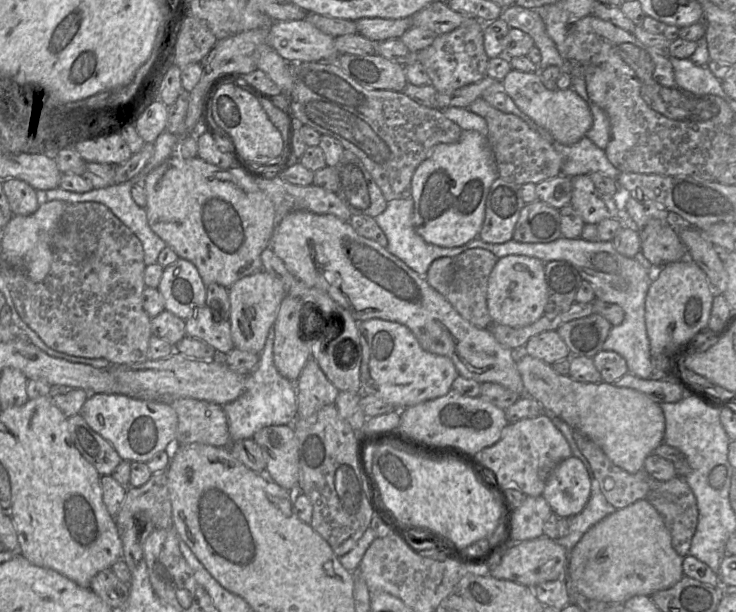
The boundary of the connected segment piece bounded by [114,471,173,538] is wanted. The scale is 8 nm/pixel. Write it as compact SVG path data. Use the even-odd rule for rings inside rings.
M165 471L152 474L140 487L127 487L124 501L114 517L120 538L122 531L134 525L134 515L137 512L146 512L155 529L173 527Z

